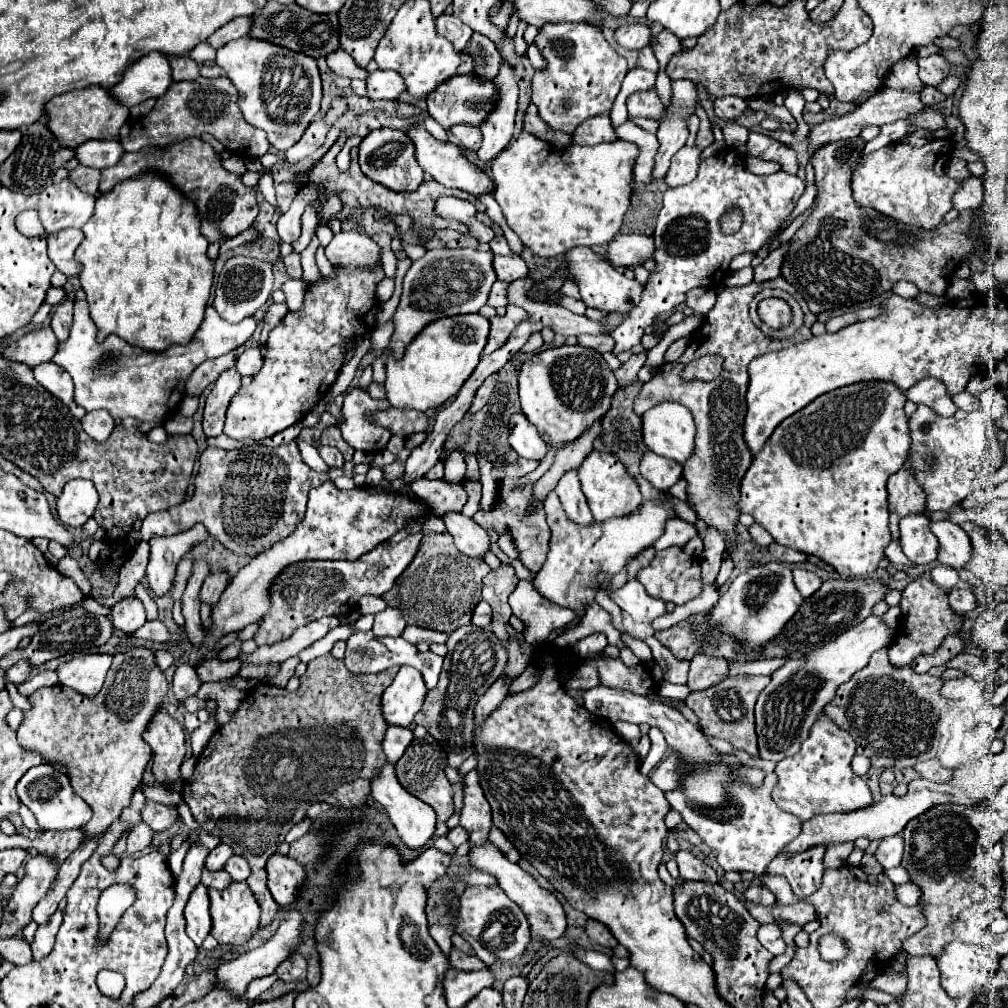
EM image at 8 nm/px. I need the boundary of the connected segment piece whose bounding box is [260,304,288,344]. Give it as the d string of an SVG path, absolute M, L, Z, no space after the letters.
M272 304L268 306L266 310L266 316L264 316L264 326L262 326L262 336L260 336L260 344L266 344L266 338L268 338L268 332L280 322L280 318L288 312L288 306L286 304Z

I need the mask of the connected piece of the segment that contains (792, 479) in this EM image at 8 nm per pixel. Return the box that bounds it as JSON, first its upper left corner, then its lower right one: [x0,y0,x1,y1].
[740,382,910,578]

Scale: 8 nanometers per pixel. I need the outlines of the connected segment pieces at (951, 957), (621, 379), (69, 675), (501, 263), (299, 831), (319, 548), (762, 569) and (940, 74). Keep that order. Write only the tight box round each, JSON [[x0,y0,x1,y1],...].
[[936,942,1000,998],[614,350,648,386],[58,654,112,698],[494,256,528,282],[286,816,314,844],[204,480,426,640],[708,562,802,648],[918,54,948,86]]

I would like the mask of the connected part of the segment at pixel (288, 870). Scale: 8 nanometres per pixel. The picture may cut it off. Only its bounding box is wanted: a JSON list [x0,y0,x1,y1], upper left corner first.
[266,854,306,906]

